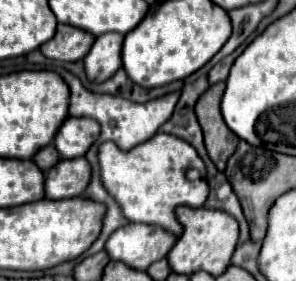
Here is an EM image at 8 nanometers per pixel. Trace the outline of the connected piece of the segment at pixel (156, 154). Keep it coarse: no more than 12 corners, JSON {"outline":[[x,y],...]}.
{"outline":[[176,135],[100,145],[100,175],[128,221],[182,235],[202,207],[204,161]]}

